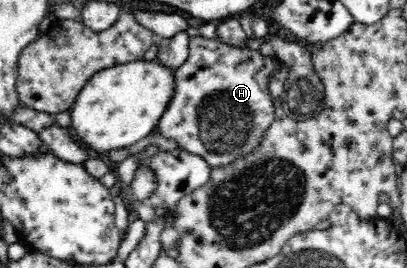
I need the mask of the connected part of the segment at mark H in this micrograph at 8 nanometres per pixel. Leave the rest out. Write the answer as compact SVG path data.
M196 35L196 38L189 40L189 56L175 70L174 92L159 120L161 134L176 140L180 149L201 156L211 166L230 164L236 158L252 152L274 118L266 84L276 68L278 60L274 56L268 58L258 51L226 45L217 40L206 40L201 35Z

